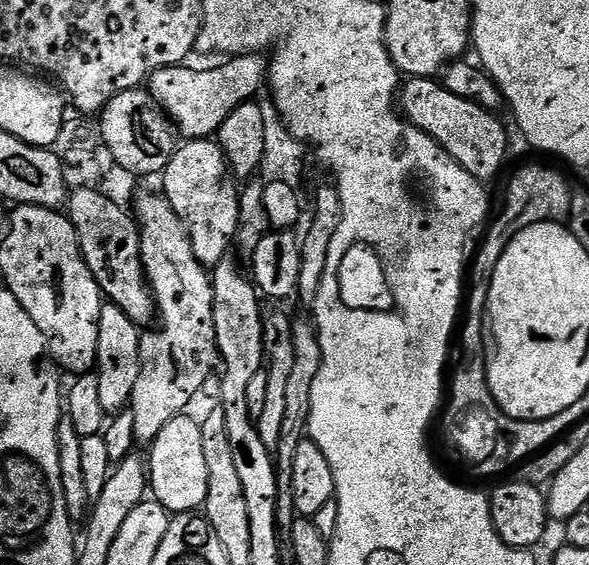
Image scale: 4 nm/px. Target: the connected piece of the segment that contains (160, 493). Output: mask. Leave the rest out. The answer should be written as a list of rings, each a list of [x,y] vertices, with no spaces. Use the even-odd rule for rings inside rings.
[[[181,414],[166,422],[158,438],[150,445],[152,457],[147,457],[150,492],[156,503],[170,514],[192,514],[203,509],[208,489],[205,454],[202,451],[202,430],[196,420]]]

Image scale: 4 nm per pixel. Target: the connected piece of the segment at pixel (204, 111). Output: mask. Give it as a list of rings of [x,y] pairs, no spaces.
[[[263,55],[234,56],[217,68],[163,68],[149,76],[146,91],[157,108],[164,113],[173,129],[185,141],[206,140],[217,135],[220,127],[240,104],[255,101],[265,87],[270,64]]]

